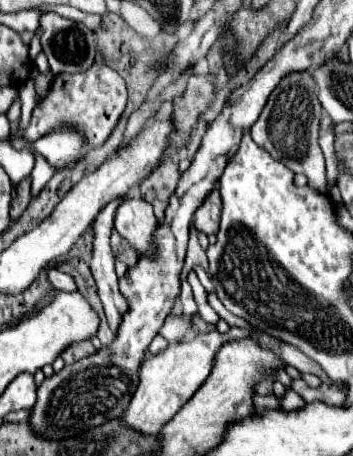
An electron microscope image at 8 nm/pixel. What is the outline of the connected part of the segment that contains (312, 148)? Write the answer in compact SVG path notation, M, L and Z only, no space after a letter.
M303 71L285 77L277 89L271 93L261 117L251 127L253 141L267 149L275 159L285 163L293 173L303 173L307 185L321 195L327 195L327 177L325 177L325 159L319 147L319 111L321 105L315 95L313 77Z

